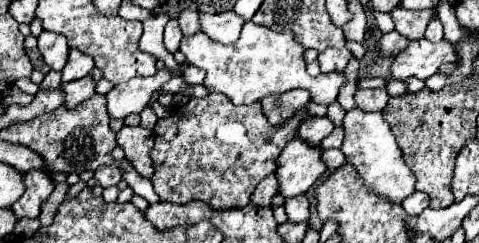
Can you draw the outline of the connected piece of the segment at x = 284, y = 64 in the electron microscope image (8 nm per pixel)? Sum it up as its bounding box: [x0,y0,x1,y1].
[179,22,345,104]

